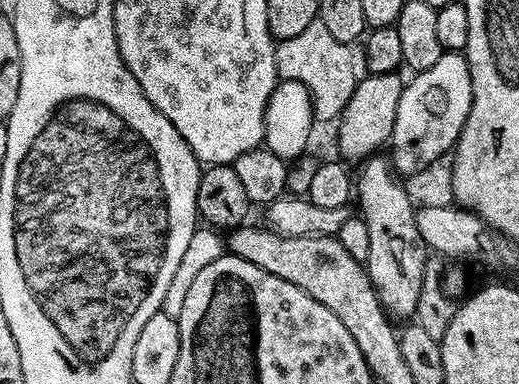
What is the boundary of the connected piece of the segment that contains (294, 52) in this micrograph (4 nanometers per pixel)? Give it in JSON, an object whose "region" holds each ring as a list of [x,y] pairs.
{"region":[[[315,22],[301,32],[296,38],[277,41],[274,61],[279,81],[299,80],[306,87],[312,98],[315,121],[337,121],[348,98],[352,98],[354,87],[358,85],[360,72],[354,69],[354,51],[351,45],[336,42],[328,31],[328,26]]]}

